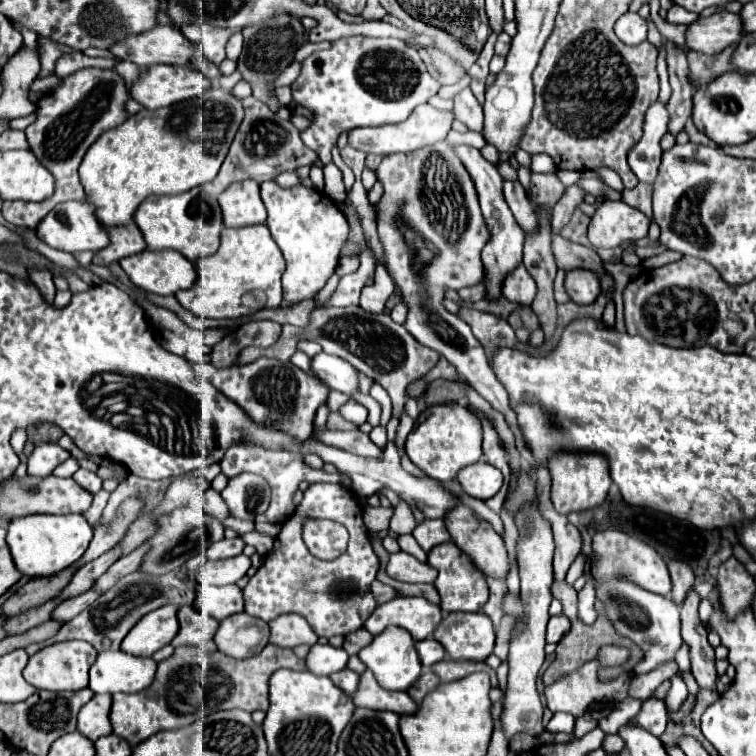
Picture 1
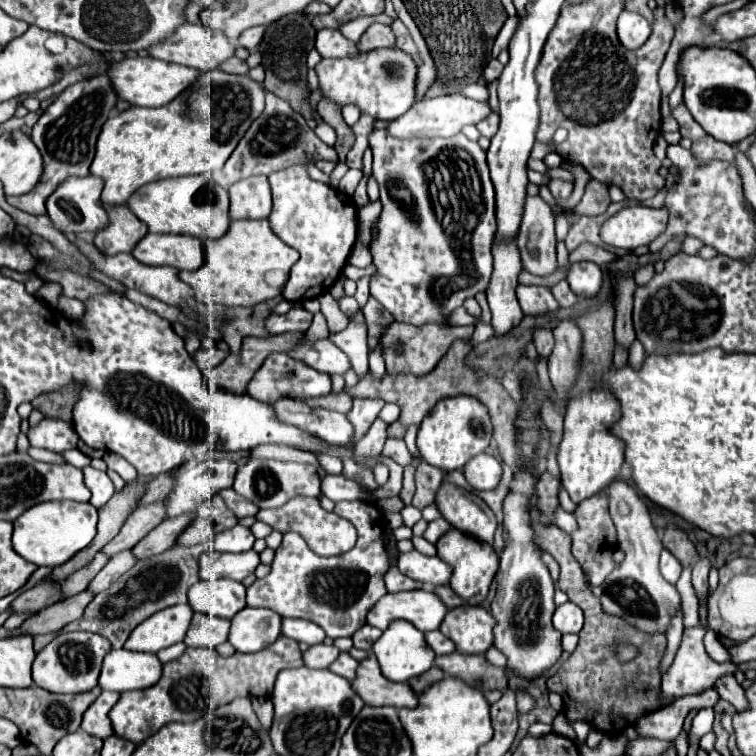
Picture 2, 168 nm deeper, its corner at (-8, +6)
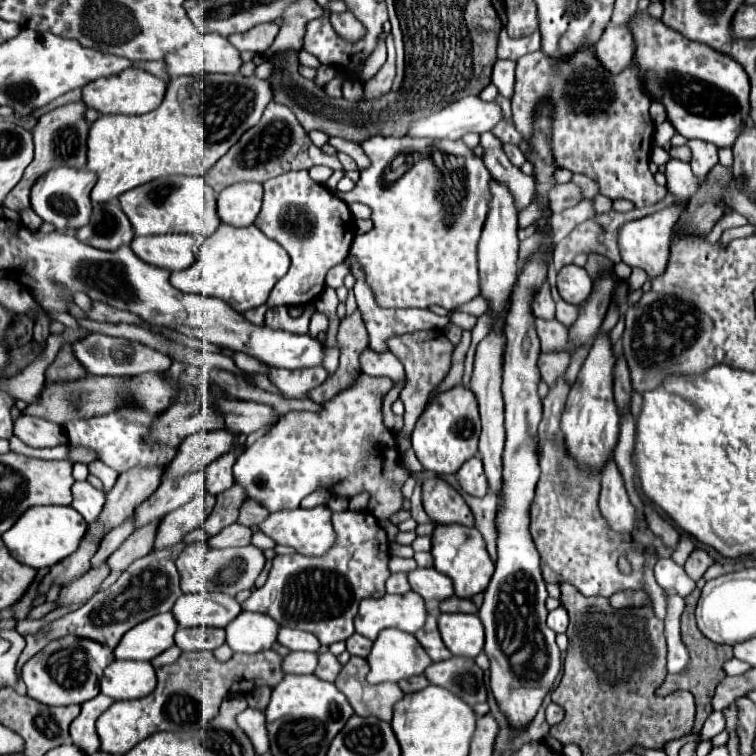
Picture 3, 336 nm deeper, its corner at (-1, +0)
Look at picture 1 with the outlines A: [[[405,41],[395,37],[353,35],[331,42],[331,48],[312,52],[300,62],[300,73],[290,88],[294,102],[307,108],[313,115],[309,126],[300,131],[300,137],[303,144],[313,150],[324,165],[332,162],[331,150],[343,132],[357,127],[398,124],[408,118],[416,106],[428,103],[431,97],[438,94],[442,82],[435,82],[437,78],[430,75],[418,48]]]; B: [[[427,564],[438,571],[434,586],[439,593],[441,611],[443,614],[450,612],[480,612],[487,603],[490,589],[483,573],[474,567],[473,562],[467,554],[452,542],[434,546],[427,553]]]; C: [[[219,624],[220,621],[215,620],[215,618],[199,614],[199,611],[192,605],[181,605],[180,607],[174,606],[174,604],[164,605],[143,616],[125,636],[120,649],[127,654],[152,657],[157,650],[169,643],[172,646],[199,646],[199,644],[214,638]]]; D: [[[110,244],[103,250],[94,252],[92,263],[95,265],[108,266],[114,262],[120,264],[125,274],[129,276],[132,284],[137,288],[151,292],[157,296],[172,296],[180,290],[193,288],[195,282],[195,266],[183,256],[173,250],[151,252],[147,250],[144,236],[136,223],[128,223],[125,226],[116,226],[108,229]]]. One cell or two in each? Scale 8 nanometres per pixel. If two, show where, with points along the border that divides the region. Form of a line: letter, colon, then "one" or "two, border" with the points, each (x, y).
A: one
B: one
C: two, border (178, 607), (176, 612), (178, 630), (171, 642)
D: two, border (146, 249), (133, 255), (126, 255), (118, 261)

